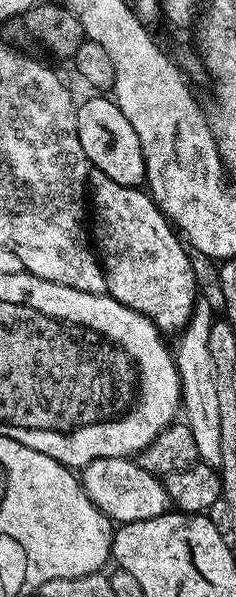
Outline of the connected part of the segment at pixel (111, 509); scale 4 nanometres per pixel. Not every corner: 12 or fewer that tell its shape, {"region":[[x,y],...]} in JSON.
{"region":[[126,457],[94,459],[79,478],[113,523],[169,512],[163,480]]}

